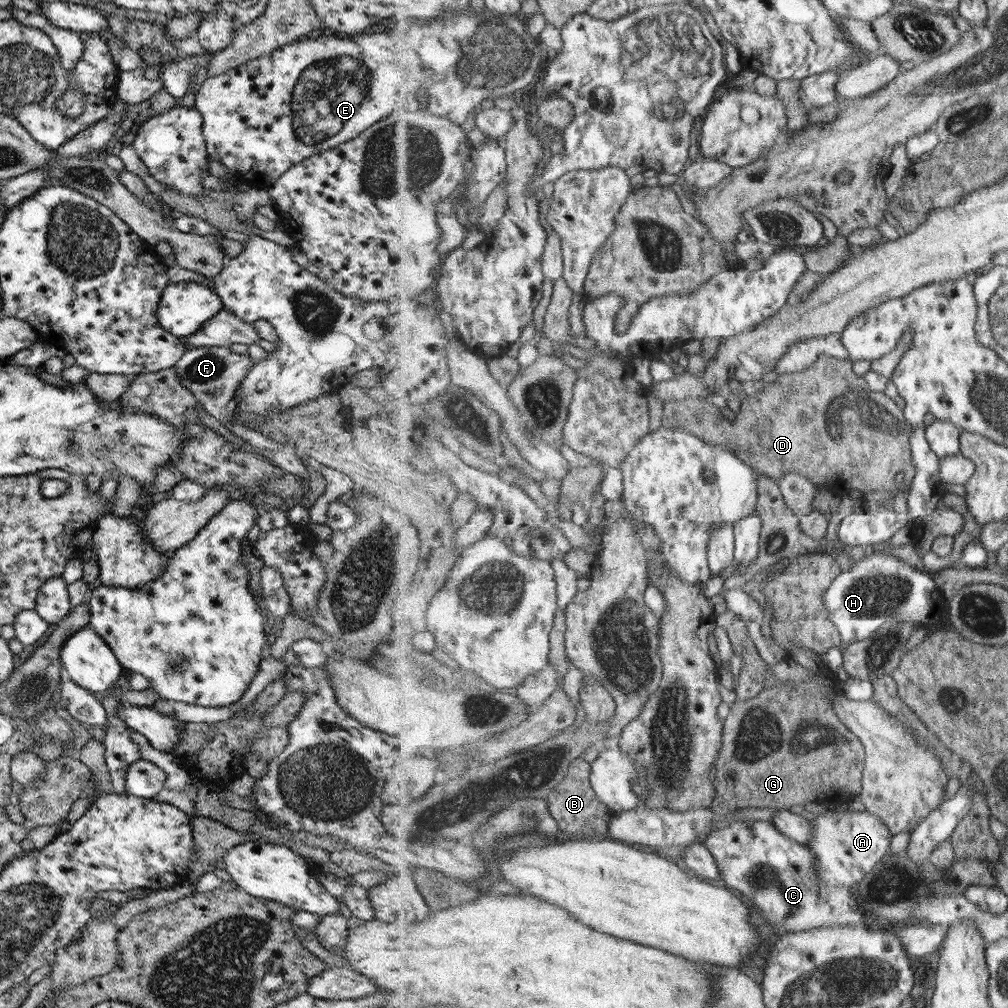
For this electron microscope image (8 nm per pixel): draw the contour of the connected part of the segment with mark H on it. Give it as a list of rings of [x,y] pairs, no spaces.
[[[885,544],[867,553],[860,561],[853,563],[850,569],[837,576],[824,592],[829,618],[838,627],[843,642],[851,644],[871,638],[891,620],[914,622],[916,626],[923,626],[926,628],[927,637],[935,637],[946,632],[943,626],[945,620],[950,620],[950,605],[943,599],[943,594],[935,586],[933,578],[929,573],[919,571],[913,565],[909,566],[907,562],[897,558],[891,552],[891,547],[892,545]]]

